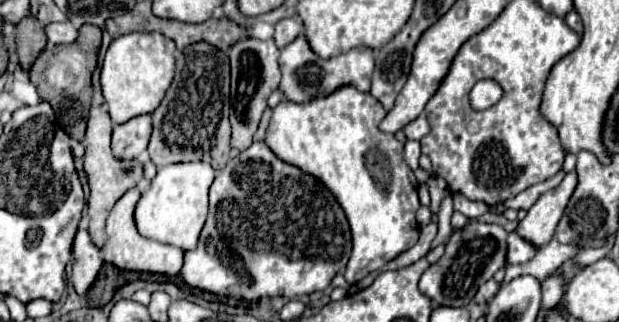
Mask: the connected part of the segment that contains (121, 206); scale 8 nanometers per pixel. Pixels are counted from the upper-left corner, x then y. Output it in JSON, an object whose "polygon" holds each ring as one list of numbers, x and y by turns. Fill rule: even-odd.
{"polygon":[[132,188,128,190,112,208,110,216,108,216,108,224,106,224,106,232,108,232,108,240,102,248,104,252,104,260,114,264,120,270,138,270,138,272,154,272,154,274,168,274,168,276,176,276,182,268,182,256,184,252,176,246,166,246,166,244,158,244,154,240,146,240,138,234,136,224,134,224,134,208,136,202,140,200,140,190]]}

